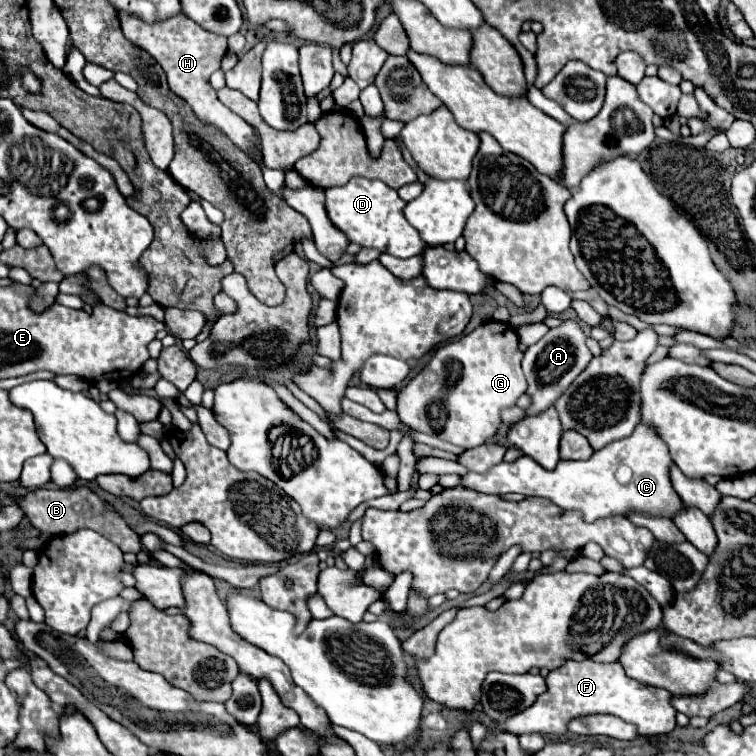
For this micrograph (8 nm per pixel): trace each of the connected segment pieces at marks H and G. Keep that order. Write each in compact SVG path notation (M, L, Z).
M183 13L179 17L171 17L171 21L159 21L155 25L147 25L145 21L139 21L137 17L119 17L119 21L121 21L121 29L123 29L125 37L131 43L135 43L137 47L141 47L143 51L151 53L151 57L163 67L163 71L167 73L169 89L175 95L179 95L181 99L185 99L189 103L189 107L193 109L193 113L203 123L217 127L223 135L227 135L233 141L235 147L239 147L255 163L263 165L261 145L255 135L255 129L245 119L241 119L237 113L227 109L217 99L215 89L209 85L211 73L219 69L221 59L227 53L227 39L219 37L211 31L205 31L203 27L195 25L195 21L191 21Z
M485 321L471 333L463 335L461 339L433 351L425 368L399 391L397 395L399 419L419 433L435 435L463 449L475 449L495 437L501 425L501 411L507 407L515 407L517 399L525 393L527 381L521 369L521 359L523 353L519 349L517 331L509 323Z

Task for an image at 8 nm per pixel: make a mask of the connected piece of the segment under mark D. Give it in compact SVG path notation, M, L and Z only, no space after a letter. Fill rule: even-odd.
M351 177L343 187L325 189L325 207L331 215L331 223L335 223L349 241L363 247L375 247L395 257L413 257L425 249L425 243L419 231L405 219L403 205L405 201L399 193L379 179Z

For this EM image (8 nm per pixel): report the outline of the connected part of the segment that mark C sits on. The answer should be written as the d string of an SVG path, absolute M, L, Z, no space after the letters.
M637 425L631 437L613 441L585 461L561 459L557 467L549 471L537 465L529 455L521 455L517 461L503 461L483 475L469 473L461 477L461 485L493 495L521 493L525 497L547 497L561 509L579 511L587 523L607 515L627 517L631 513L673 519L677 513L685 511L685 505L671 485L671 465L673 461L667 453L667 445L663 445L647 425Z

